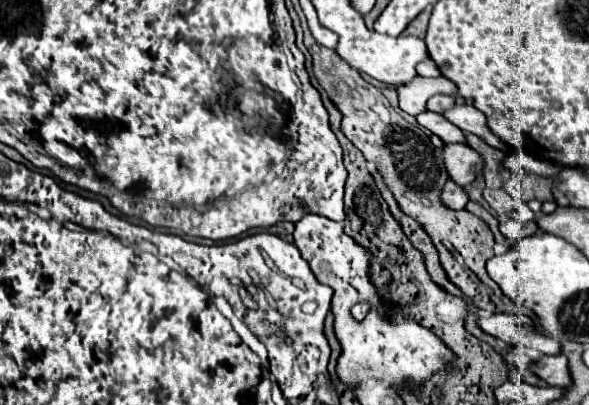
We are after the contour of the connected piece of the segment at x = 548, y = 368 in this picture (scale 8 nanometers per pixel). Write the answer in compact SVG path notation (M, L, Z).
M554 355L554 357L540 357L534 365L532 371L544 379L548 385L554 387L570 387L572 385L572 375L570 375L570 367L568 367L568 359L564 355Z

